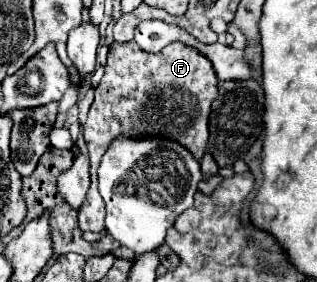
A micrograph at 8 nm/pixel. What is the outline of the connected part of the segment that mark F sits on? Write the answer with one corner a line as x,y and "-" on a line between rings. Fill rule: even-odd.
135,41
111,43
105,65
105,75
95,87
95,101
85,121
85,141
91,161
91,189
79,211
79,229
101,233
105,229
105,209
95,189
95,173
111,137
119,133
151,133
151,137
169,137
187,145
201,161
209,139
211,103
219,95
219,79
213,63
197,49
173,43
159,53
143,51

